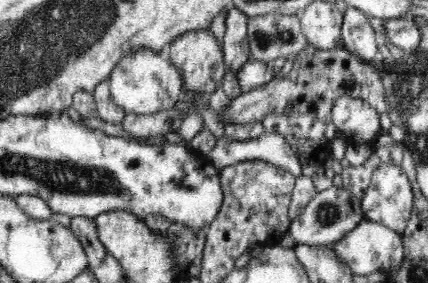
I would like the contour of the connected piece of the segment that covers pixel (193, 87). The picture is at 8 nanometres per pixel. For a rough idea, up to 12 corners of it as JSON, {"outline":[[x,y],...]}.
{"outline":[[209,28],[184,32],[165,52],[183,69],[184,93],[211,95],[225,77]]}

